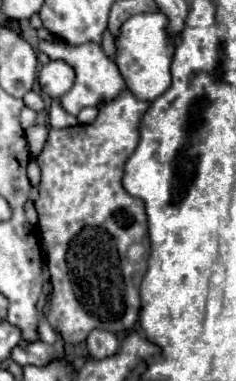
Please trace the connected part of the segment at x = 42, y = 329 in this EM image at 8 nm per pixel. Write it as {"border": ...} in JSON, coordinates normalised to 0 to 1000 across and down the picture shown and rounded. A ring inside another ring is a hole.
{"border":[[[191,835],[169,840],[161,856],[161,892],[220,903],[237,890],[237,874],[208,845]]]}

